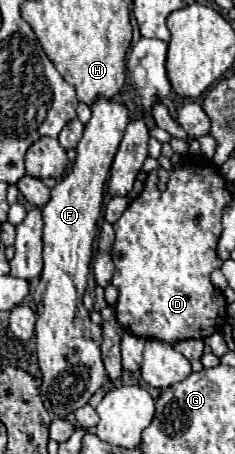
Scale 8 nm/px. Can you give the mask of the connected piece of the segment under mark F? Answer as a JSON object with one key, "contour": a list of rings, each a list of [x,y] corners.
{"contour":[[[97,96],[91,112],[93,116],[85,124],[83,138],[77,144],[73,170],[51,190],[51,200],[41,208],[45,268],[35,290],[35,338],[39,368],[43,372],[43,404],[47,412],[57,418],[65,418],[67,414],[85,406],[107,380],[107,372],[101,360],[101,328],[91,322],[89,312],[83,306],[83,294],[87,290],[97,220],[101,216],[103,184],[109,176],[113,156],[119,148],[127,124],[131,122],[131,116],[127,106],[105,96]]]}

